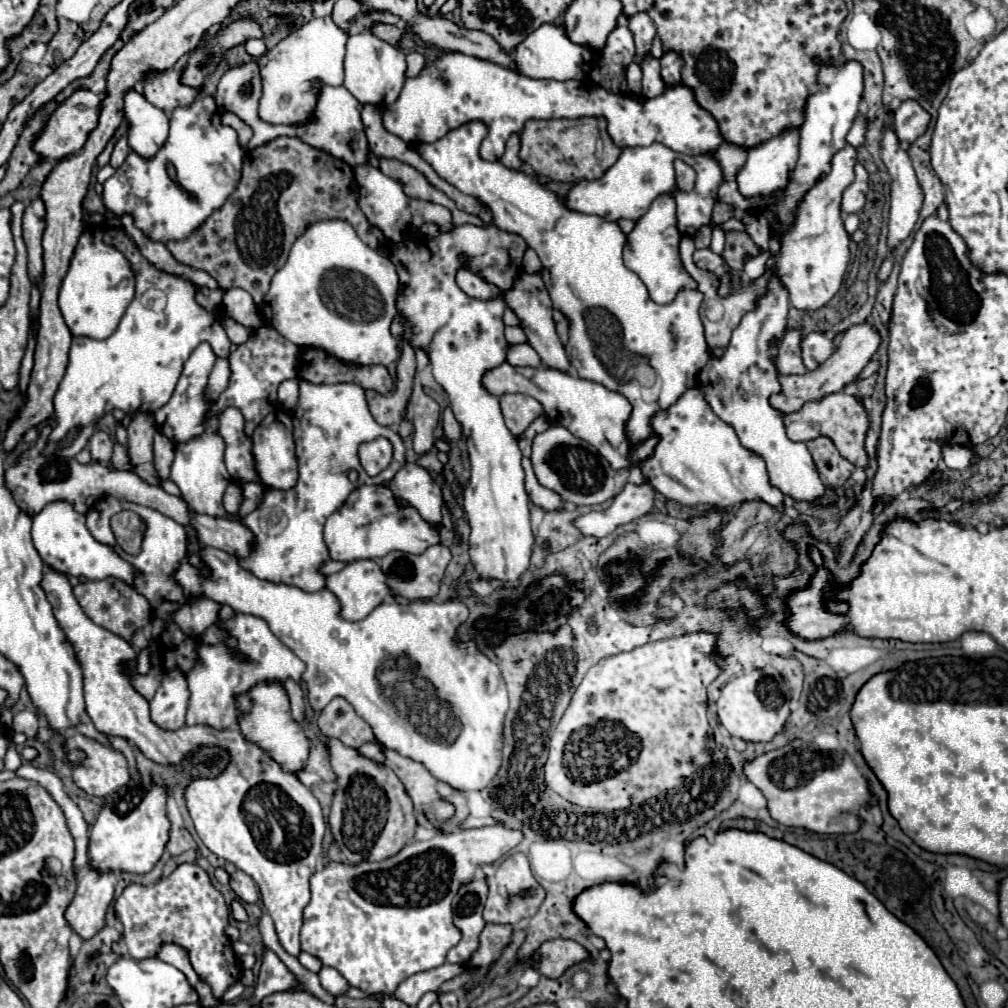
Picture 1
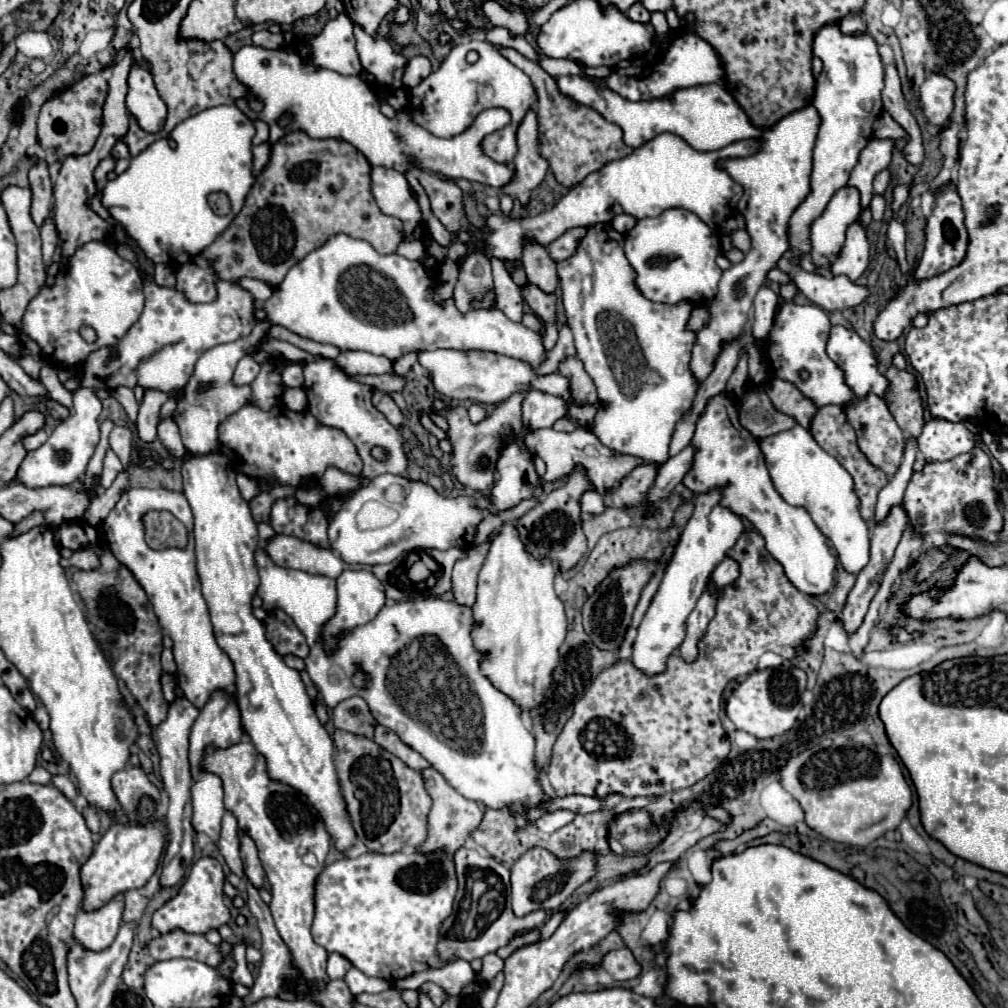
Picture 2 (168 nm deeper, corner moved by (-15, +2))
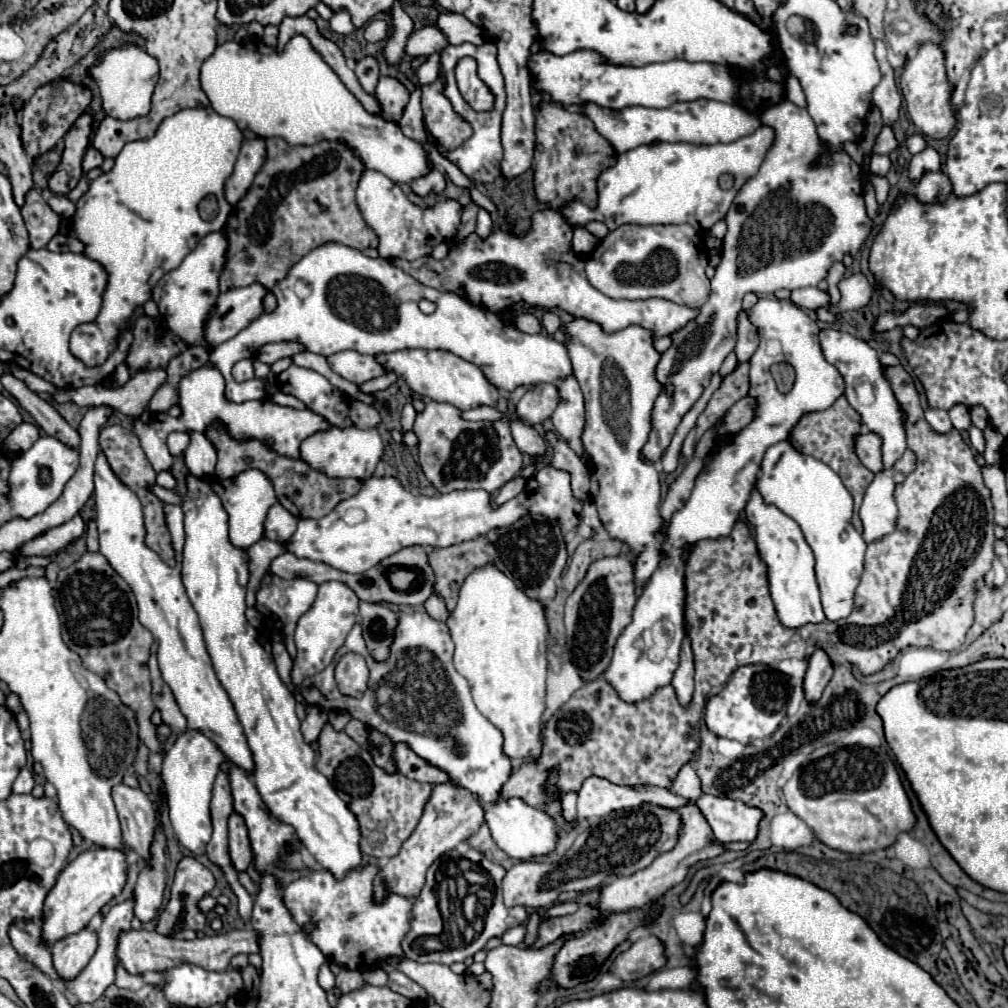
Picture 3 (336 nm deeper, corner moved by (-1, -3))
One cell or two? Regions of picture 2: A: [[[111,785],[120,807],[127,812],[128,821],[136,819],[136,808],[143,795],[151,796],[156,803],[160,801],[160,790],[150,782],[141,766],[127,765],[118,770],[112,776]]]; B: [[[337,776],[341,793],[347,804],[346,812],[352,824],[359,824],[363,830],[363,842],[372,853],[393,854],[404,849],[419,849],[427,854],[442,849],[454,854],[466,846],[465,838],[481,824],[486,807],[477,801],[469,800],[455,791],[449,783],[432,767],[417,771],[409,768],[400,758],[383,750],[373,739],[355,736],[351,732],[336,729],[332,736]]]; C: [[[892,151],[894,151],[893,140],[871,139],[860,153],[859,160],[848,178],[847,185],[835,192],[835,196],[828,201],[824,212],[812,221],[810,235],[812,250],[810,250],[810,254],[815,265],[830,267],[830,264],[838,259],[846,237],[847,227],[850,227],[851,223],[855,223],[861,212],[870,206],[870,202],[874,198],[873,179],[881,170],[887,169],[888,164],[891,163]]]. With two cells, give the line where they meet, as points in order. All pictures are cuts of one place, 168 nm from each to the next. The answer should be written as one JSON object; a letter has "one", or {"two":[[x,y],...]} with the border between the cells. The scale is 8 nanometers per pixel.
{"A":"one","B":{"two":[[420,771],[424,787],[431,798],[431,805],[427,814],[426,838],[418,848]]},"C":{"two":[[847,185],[849,184],[854,187],[858,192],[859,204],[862,210]]}}

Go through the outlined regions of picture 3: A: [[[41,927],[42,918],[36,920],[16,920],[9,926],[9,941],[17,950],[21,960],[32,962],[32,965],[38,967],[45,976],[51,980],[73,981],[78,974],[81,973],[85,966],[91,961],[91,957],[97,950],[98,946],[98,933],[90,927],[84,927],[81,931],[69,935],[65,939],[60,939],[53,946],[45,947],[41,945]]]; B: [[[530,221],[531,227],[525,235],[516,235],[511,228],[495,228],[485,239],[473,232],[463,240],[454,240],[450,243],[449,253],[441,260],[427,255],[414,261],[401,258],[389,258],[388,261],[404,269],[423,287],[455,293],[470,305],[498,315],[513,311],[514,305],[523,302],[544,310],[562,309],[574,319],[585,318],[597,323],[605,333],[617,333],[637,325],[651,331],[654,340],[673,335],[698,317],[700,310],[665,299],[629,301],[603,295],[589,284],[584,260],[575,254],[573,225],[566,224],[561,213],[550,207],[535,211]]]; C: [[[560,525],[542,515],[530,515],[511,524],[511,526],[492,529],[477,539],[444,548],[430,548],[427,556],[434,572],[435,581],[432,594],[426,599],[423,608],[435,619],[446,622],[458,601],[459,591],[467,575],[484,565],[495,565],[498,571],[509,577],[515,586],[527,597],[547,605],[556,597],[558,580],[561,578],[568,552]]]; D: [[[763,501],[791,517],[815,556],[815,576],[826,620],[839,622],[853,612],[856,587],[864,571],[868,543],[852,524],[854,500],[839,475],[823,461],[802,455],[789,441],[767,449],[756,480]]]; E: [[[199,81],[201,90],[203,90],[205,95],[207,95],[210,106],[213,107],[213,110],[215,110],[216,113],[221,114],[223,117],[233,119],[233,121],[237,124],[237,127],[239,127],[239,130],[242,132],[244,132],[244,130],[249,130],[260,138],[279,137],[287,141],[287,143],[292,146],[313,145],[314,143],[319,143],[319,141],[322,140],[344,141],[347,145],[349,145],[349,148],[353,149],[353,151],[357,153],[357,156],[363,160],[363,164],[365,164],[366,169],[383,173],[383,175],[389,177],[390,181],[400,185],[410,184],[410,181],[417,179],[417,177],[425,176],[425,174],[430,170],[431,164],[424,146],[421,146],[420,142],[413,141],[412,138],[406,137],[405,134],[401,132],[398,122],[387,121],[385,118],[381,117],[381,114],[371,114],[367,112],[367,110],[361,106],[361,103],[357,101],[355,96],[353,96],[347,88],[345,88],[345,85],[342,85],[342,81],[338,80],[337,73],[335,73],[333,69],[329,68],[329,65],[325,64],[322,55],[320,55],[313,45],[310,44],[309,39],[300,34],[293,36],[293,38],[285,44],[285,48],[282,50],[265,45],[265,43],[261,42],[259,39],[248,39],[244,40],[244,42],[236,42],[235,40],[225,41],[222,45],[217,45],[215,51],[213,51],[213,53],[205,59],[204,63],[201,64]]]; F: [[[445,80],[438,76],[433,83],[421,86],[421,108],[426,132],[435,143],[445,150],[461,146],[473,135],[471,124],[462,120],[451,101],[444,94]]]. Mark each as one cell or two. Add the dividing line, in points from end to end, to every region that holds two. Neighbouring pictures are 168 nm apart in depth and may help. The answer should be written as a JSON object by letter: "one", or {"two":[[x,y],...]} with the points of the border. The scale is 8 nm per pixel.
{"A":{"two":[[50,947],[52,967],[59,980]]},"B":"one","C":{"two":[[432,594],[436,593],[450,611]]},"D":"one","E":"one","F":"one"}

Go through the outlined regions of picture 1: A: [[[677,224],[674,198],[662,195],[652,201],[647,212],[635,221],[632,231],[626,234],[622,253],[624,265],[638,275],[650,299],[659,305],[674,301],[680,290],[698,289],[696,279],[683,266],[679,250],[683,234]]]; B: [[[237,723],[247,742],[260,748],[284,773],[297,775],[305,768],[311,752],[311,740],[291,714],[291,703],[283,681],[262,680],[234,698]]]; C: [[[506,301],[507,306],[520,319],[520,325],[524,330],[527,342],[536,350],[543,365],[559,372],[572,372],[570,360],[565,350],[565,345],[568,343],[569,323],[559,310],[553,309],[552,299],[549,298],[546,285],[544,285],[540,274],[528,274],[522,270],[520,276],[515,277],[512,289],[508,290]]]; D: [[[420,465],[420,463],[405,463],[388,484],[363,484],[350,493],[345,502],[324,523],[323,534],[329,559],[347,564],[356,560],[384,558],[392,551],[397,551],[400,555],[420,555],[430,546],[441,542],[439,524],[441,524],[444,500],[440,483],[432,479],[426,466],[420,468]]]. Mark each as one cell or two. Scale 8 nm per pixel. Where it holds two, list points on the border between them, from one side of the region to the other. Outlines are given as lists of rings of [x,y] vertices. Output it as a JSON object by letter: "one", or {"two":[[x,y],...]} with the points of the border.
{"A":"one","B":"one","C":{"two":[[553,309],[551,318],[557,338],[564,345]]},"D":{"two":[[388,484],[393,495],[401,503],[410,503],[425,519],[438,526]]}}

